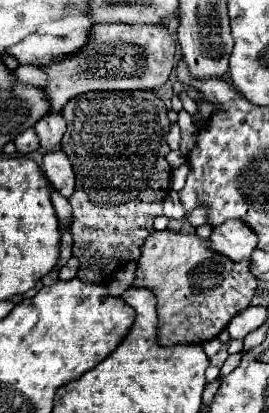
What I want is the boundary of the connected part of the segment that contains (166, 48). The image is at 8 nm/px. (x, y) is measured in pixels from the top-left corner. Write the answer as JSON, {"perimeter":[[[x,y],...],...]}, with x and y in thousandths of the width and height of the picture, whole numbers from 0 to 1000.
{"perimeter":[[[353,61],[331,75],[331,99],[286,128],[212,143],[152,172],[175,182],[175,206],[152,211],[190,259],[242,259],[257,240],[331,220],[517,220],[584,215],[621,201],[651,157],[651,90],[621,65],[576,61]]]}

